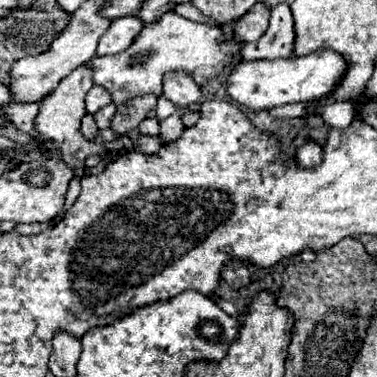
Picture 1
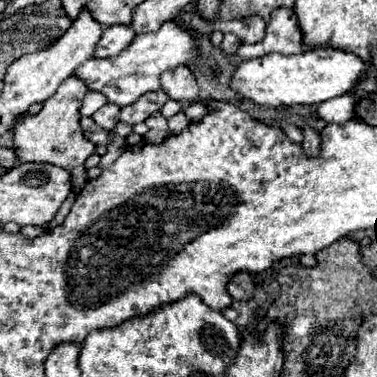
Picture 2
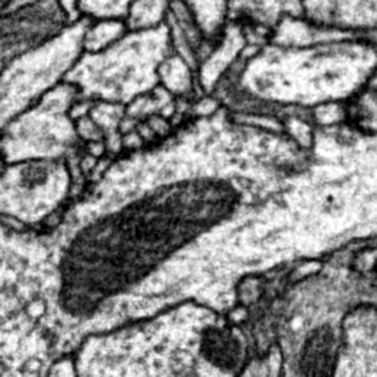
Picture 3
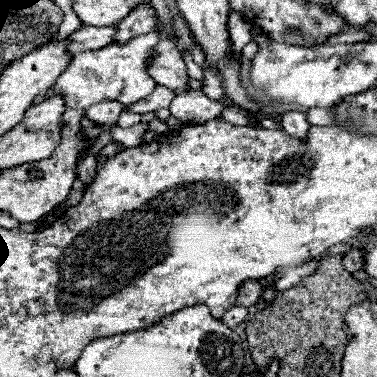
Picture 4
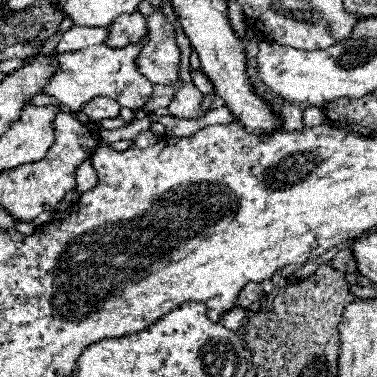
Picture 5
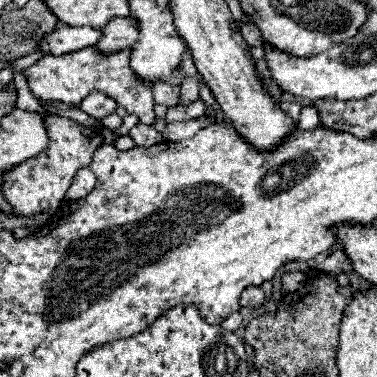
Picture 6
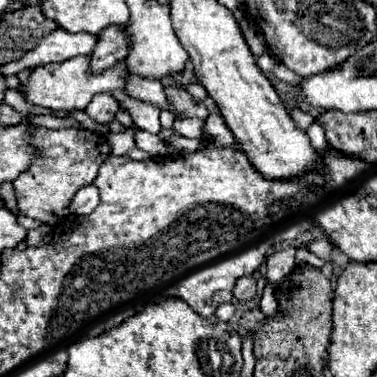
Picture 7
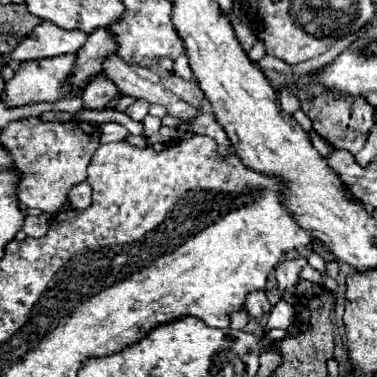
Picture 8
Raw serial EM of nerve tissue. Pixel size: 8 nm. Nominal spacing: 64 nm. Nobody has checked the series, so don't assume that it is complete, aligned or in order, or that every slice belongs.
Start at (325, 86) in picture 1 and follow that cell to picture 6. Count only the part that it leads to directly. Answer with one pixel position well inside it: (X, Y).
(370, 63)

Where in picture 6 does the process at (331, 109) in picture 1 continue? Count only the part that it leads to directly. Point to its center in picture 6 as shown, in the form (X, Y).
(310, 119)

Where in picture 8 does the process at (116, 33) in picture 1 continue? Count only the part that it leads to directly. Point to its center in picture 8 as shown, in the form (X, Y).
(49, 40)

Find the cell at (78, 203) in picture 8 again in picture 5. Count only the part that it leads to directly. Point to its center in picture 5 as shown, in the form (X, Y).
(86, 175)

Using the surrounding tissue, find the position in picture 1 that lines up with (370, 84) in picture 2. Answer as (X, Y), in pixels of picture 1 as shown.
(364, 83)

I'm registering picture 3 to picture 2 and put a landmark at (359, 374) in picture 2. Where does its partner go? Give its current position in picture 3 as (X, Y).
(349, 367)

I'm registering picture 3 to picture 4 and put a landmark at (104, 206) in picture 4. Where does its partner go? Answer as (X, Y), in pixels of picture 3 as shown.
(102, 209)

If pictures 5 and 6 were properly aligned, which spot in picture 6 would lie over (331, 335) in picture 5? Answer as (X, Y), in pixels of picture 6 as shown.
(331, 335)

